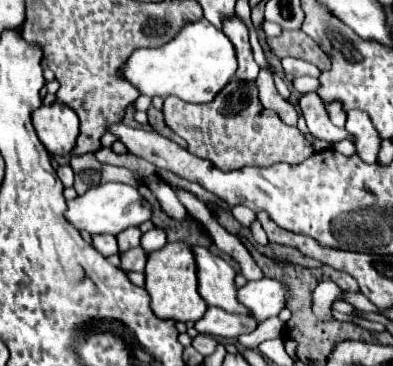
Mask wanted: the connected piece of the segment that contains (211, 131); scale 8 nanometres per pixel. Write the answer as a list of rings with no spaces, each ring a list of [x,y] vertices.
[[[231,79],[231,83],[227,83],[211,103],[203,105],[191,105],[167,97],[161,111],[165,125],[187,141],[187,149],[193,155],[211,161],[221,171],[235,171],[247,165],[269,167],[279,161],[295,165],[313,153],[297,127],[287,127],[273,111],[261,107],[253,81]]]

